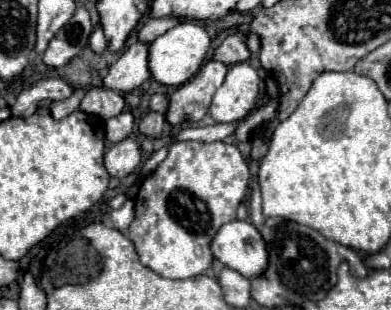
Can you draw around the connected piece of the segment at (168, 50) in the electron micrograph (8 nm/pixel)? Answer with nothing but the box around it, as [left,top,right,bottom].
[149,21,211,87]

